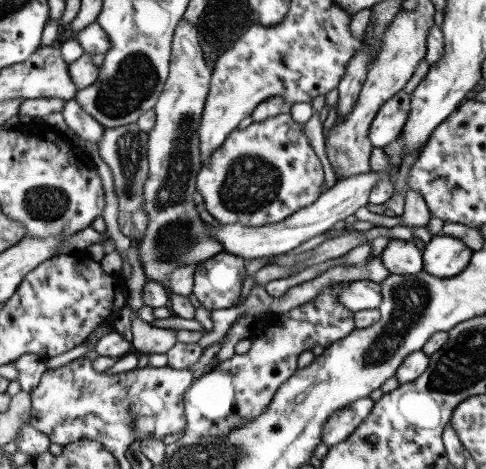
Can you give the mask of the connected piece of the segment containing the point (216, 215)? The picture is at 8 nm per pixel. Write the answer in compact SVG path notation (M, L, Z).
M281 113L277 116L270 116L261 122L252 122L243 129L235 129L231 131L225 140L208 156L205 163L201 163L199 172L196 176L195 191L199 191L202 202L200 207L204 209L217 221L218 224L227 225L232 223L238 223L244 226L251 227L263 227L274 223L281 223L281 220L287 218L290 214L293 214L297 209L303 208L308 204L311 204L319 196L319 186L323 183L323 170L319 163L319 159L303 133L303 124L297 123L291 119L289 113Z

